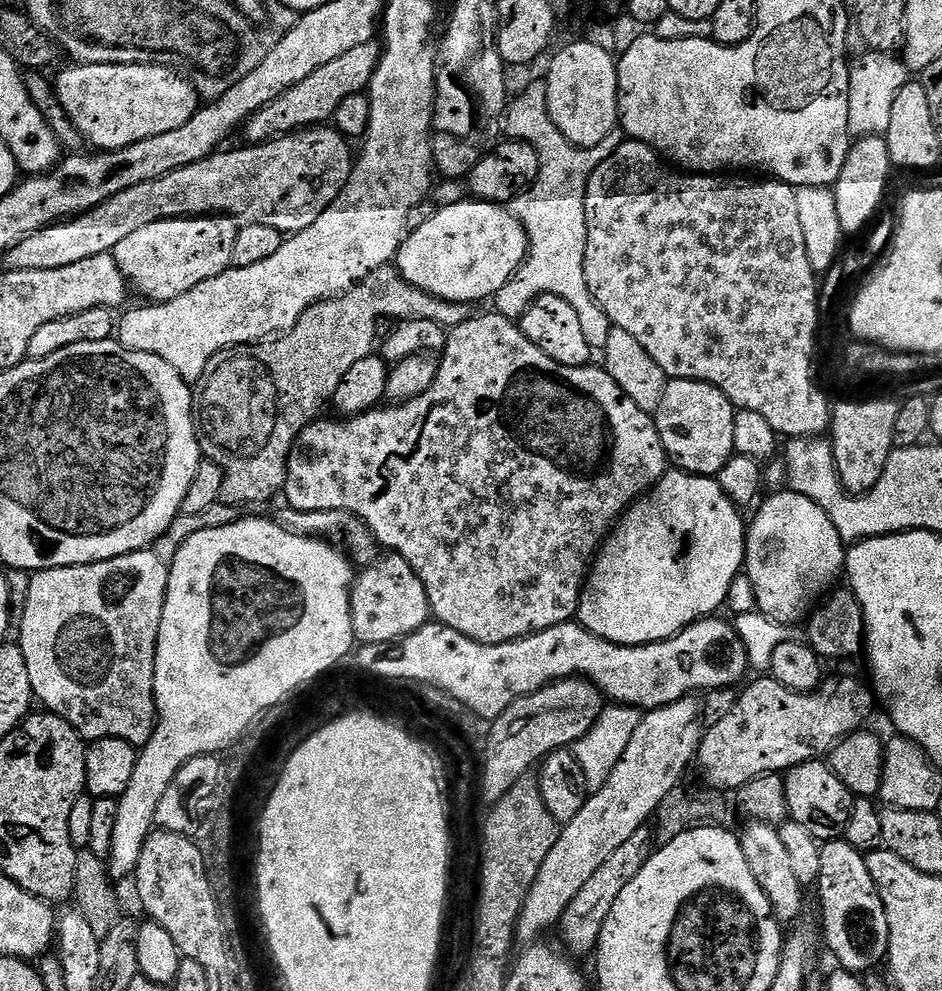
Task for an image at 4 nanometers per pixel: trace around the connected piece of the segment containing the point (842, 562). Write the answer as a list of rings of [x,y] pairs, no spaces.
[[[789,488],[770,495],[772,496],[768,500],[766,498],[757,507],[759,510],[747,527],[744,570],[751,580],[757,609],[772,621],[794,626],[798,624],[798,620],[803,621],[815,604],[831,591],[834,586],[832,584],[839,576],[841,579],[847,567],[847,547],[829,515],[816,502],[811,502],[810,498]]]

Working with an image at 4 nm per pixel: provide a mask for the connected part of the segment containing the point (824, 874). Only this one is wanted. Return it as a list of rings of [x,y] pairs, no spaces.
[[[843,838],[821,843],[822,870],[818,881],[820,912],[824,915],[822,940],[836,955],[841,969],[853,974],[868,974],[888,959],[890,926],[874,878],[870,878],[865,853],[854,850]]]

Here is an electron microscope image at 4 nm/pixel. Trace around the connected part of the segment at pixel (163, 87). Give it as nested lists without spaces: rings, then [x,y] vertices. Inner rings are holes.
[[[145,62],[143,64],[76,64],[75,66],[68,67],[72,68],[66,69],[60,77],[55,77],[54,87],[56,97],[58,98],[58,102],[62,104],[62,110],[70,118],[70,122],[83,134],[85,141],[93,149],[113,152],[119,148],[130,146],[134,142],[142,142],[142,138],[154,138],[154,134],[166,134],[169,130],[178,130],[178,126],[186,126],[186,122],[190,122],[190,118],[196,113],[198,107],[198,93],[196,88],[193,87],[189,79],[185,78],[183,80],[172,68],[163,68],[162,65],[151,64],[151,62]]]

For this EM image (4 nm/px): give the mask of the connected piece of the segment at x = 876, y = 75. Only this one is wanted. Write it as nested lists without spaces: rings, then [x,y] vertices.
[[[865,50],[848,65],[850,78],[850,122],[848,131],[853,137],[883,136],[890,130],[890,113],[894,110],[902,86],[910,82],[908,68],[899,55],[891,52]]]

